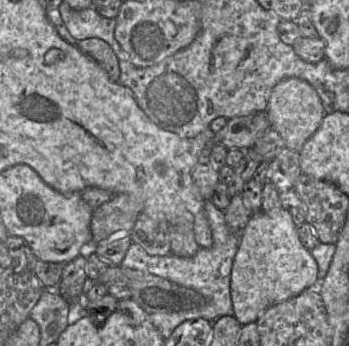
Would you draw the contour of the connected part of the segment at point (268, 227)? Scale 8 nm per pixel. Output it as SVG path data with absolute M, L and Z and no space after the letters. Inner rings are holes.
M284 208L252 214L239 240L231 272L231 300L234 317L243 326L257 322L270 306L315 287L318 264L300 242L298 227Z

